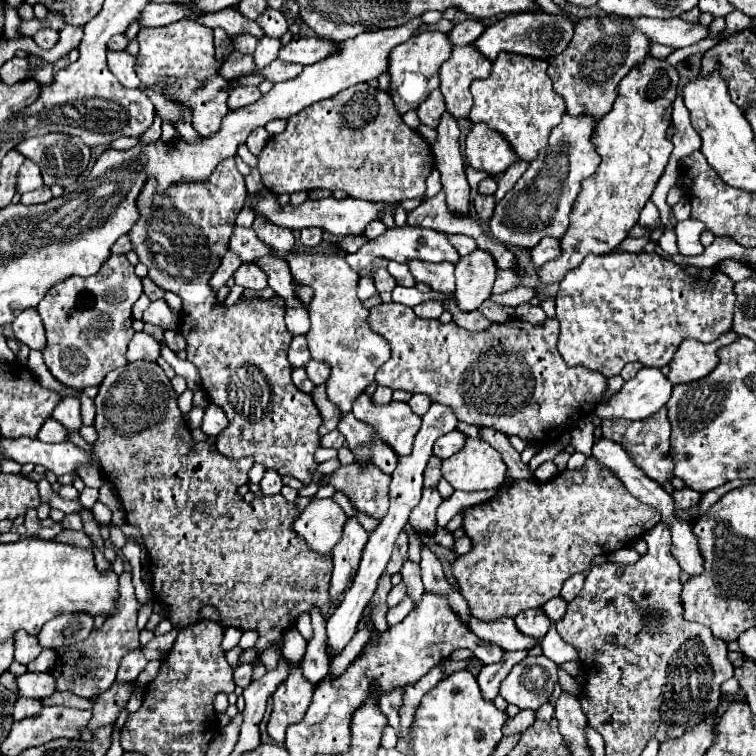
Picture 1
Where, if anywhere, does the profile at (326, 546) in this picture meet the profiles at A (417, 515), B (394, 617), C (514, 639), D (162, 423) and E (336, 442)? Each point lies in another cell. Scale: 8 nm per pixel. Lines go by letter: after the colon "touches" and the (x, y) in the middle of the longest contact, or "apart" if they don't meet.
A: apart
B: apart
C: apart
D: touches (302, 537)
E: apart

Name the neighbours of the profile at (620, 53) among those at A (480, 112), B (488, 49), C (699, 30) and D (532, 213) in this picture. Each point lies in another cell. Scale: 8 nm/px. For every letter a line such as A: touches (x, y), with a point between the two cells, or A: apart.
A: touches (553, 87)
B: touches (568, 43)
C: touches (639, 30)
D: touches (582, 114)

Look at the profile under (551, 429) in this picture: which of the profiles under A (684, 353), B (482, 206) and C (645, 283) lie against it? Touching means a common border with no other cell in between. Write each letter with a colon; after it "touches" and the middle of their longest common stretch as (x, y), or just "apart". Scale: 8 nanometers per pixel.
A: apart
B: apart
C: touches (572, 365)

